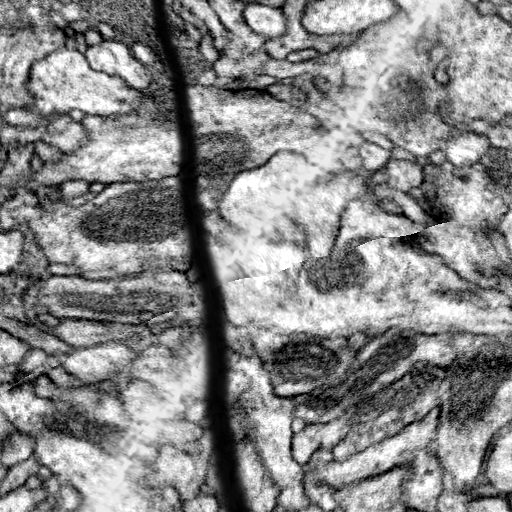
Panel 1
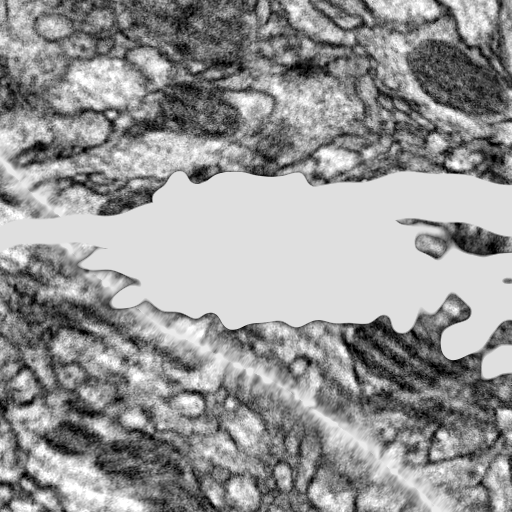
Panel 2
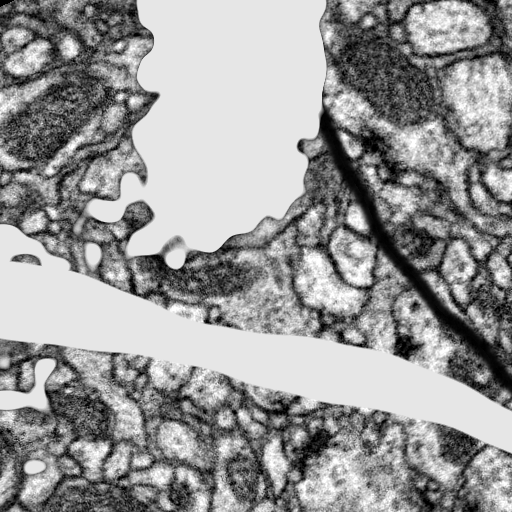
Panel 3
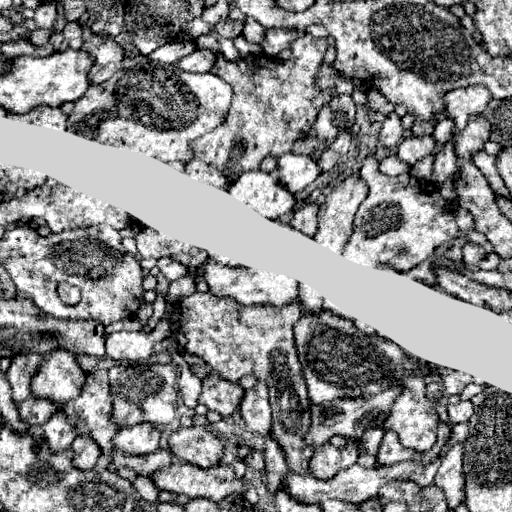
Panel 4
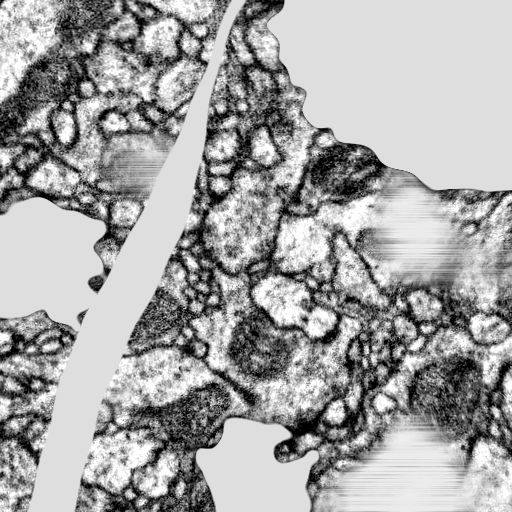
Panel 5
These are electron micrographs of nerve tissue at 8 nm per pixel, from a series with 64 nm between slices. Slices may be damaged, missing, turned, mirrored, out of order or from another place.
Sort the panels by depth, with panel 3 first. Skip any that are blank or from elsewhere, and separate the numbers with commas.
3, 4, 2, 5, 1

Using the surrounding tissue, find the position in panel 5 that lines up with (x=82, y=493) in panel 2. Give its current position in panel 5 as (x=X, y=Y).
(x=4, y=57)

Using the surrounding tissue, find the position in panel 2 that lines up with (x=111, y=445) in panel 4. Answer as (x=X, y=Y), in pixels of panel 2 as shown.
(x=154, y=410)

